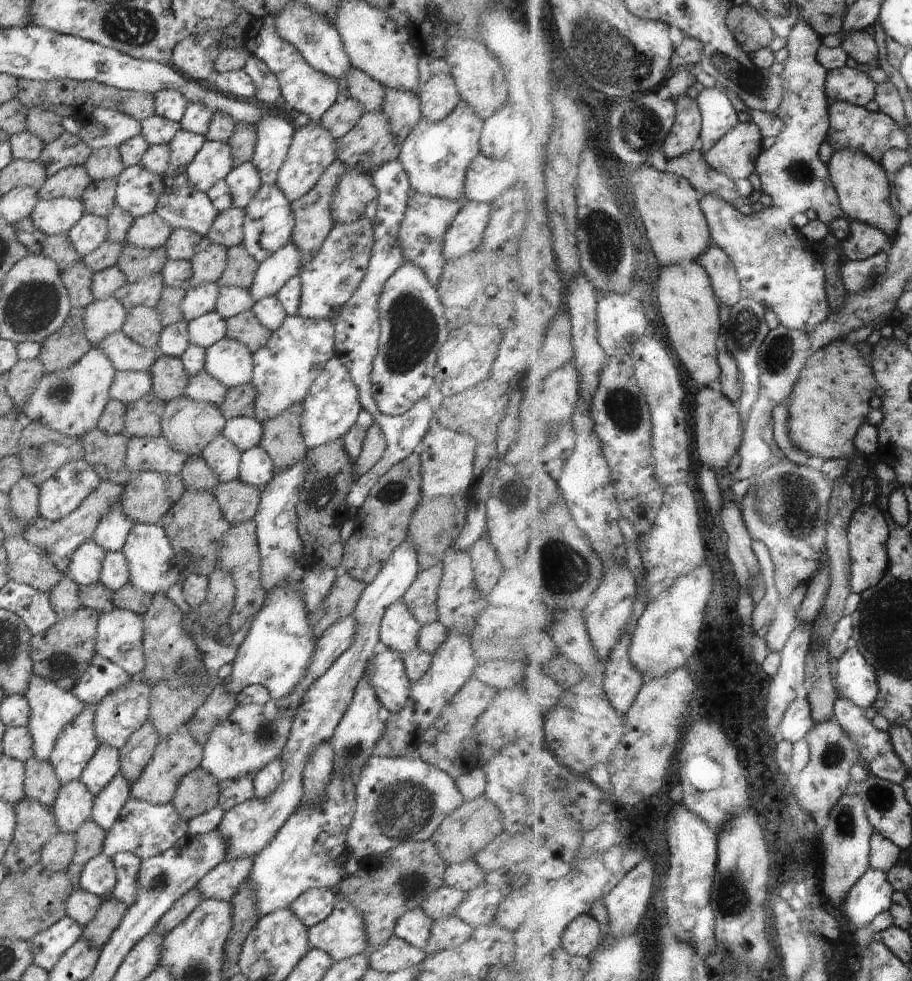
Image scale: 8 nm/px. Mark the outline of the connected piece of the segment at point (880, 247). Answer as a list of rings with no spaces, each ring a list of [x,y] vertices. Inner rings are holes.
[[[852,221],[850,236],[841,243],[843,257],[864,261],[879,255],[890,247],[889,238],[882,229],[864,221]]]

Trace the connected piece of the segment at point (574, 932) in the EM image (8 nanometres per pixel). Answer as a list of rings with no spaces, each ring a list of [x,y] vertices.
[[[591,912],[579,916],[574,922],[571,922],[570,928],[563,936],[562,946],[566,946],[568,952],[580,954],[587,957],[594,954],[606,937],[601,922]]]

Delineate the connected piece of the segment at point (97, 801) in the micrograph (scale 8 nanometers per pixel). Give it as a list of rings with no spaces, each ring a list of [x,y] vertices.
[[[118,772],[112,780],[94,796],[91,819],[106,832],[112,828],[117,816],[130,797],[129,781]]]

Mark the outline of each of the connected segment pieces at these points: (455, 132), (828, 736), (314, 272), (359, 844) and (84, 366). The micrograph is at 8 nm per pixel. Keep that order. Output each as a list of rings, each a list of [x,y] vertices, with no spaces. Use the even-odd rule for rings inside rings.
[[[462,99],[452,114],[440,122],[430,122],[422,117],[401,144],[398,158],[412,191],[450,201],[465,200],[466,172],[481,154],[479,141],[483,126],[484,121]]]
[[[837,718],[826,724],[815,725],[806,738],[809,743],[811,756],[807,766],[796,774],[794,792],[800,804],[814,816],[834,810],[852,784],[852,770],[856,764],[864,763],[862,749],[856,742],[856,737],[840,724]]]
[[[366,216],[350,223],[336,223],[328,237],[324,240],[320,251],[308,262],[301,266],[301,299],[298,316],[310,320],[332,319],[343,310],[346,302],[352,298],[353,293],[360,287],[361,281],[367,272],[372,250],[375,244],[375,224]]]
[[[372,755],[360,768],[354,781],[355,807],[354,816],[347,832],[346,844],[357,860],[377,858],[400,844],[408,841],[426,841],[434,836],[442,821],[454,812],[462,803],[463,796],[455,780],[444,771],[428,764],[422,758],[409,760],[406,757],[383,757]]]
[[[94,346],[72,366],[40,378],[28,400],[18,404],[16,413],[26,422],[40,422],[68,438],[79,438],[97,428],[97,422],[111,399],[110,384],[114,382],[116,371],[106,354]]]

